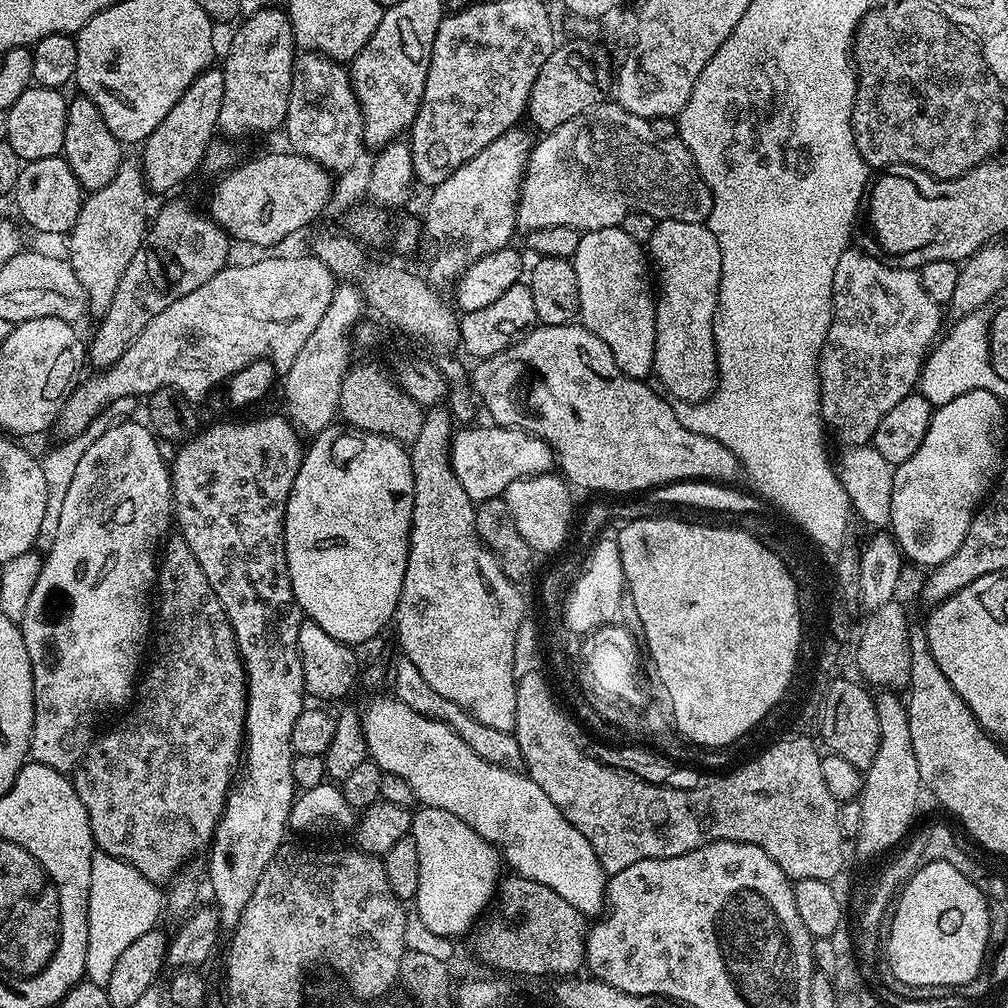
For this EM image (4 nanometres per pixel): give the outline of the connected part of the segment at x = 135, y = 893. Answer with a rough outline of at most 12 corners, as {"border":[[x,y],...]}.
{"border":[[93,851],[86,979],[161,923],[161,885]]}

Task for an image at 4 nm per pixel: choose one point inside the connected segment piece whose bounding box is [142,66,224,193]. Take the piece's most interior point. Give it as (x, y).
(172, 152)

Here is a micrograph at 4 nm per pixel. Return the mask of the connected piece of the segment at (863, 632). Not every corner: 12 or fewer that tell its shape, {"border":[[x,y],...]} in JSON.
{"border":[[895,598],[869,611],[856,668],[876,690],[911,682],[911,627]]}

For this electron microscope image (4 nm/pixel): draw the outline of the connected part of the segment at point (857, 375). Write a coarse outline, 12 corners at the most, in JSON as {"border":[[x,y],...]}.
{"border":[[838,258],[820,417],[842,445],[919,385],[942,332],[919,271]]}

